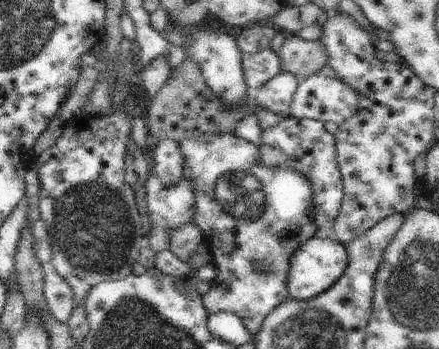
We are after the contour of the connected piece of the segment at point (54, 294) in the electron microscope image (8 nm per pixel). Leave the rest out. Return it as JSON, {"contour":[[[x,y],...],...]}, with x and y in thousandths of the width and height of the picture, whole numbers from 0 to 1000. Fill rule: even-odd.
{"contour":[[[128,779],[103,785],[98,842],[114,903],[128,920],[153,928],[171,877],[159,814]]]}

